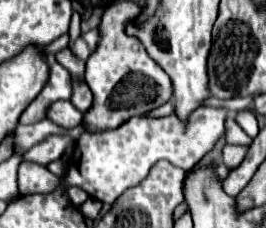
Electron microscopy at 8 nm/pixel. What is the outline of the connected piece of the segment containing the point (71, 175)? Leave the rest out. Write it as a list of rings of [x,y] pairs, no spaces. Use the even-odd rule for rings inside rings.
[[[200,107],[198,113],[190,115],[190,127],[182,131],[182,123],[174,119],[174,115],[166,115],[160,119],[132,117],[122,123],[118,129],[106,131],[106,135],[84,135],[76,143],[76,153],[62,177],[52,175],[44,165],[36,163],[20,163],[18,169],[18,189],[20,195],[28,193],[50,193],[58,185],[66,187],[82,187],[92,199],[102,203],[114,203],[126,189],[142,183],[150,169],[162,159],[190,171],[206,153],[214,149],[218,139],[224,135],[224,123],[228,117],[228,109],[224,107]]]

